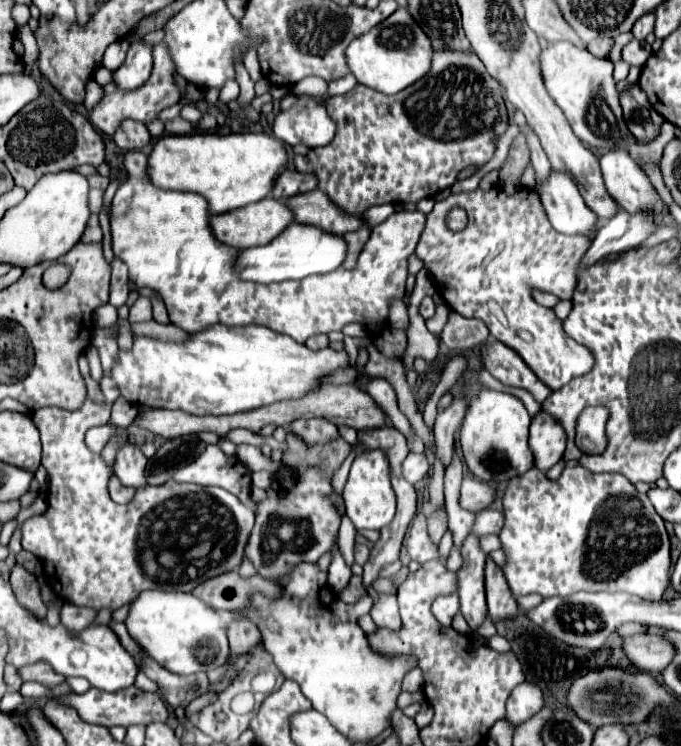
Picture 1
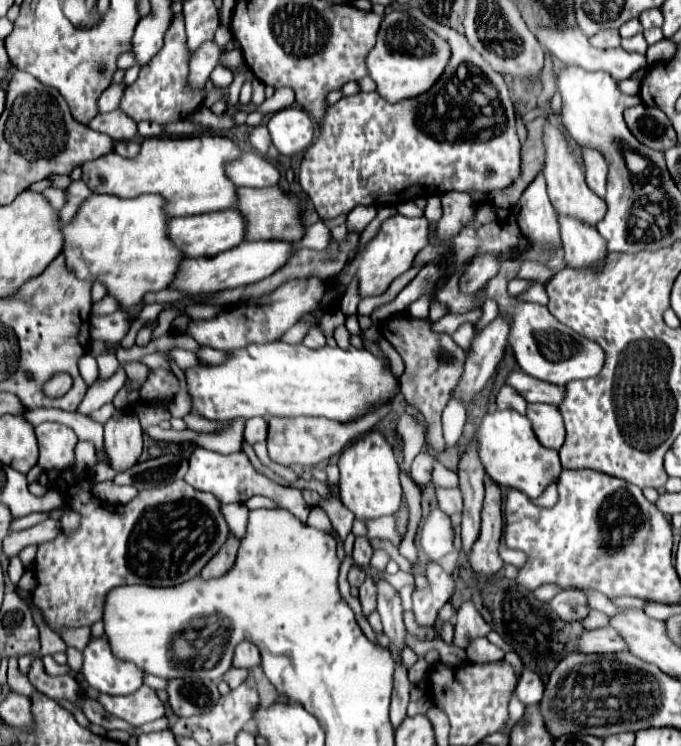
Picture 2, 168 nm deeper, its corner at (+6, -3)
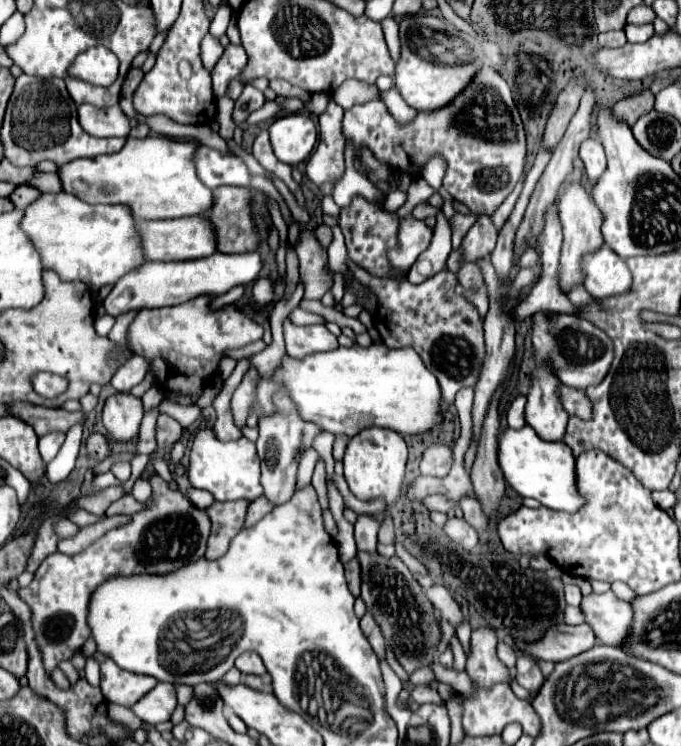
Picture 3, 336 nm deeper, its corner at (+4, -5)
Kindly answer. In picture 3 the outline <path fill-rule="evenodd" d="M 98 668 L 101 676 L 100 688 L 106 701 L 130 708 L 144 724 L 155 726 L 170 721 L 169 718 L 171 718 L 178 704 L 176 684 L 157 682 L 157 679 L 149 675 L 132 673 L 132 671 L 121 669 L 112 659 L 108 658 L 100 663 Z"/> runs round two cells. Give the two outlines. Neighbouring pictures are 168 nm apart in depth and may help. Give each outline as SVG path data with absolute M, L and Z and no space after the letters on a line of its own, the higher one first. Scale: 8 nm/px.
M106 658L98 666L101 676L101 691L109 703L130 708L157 686L157 679L149 675L132 673L118 667L112 659Z
M158 682L154 689L151 689L130 709L144 724L155 726L170 721L169 718L178 704L176 686L169 682Z

